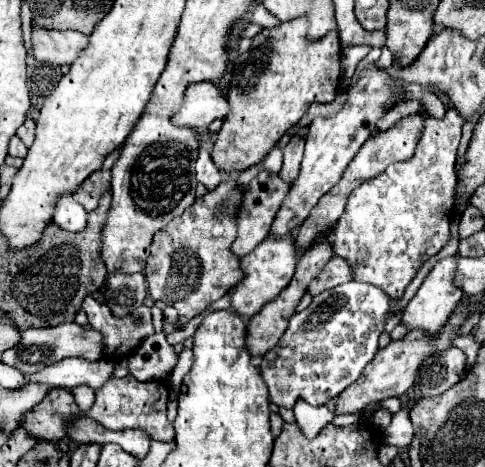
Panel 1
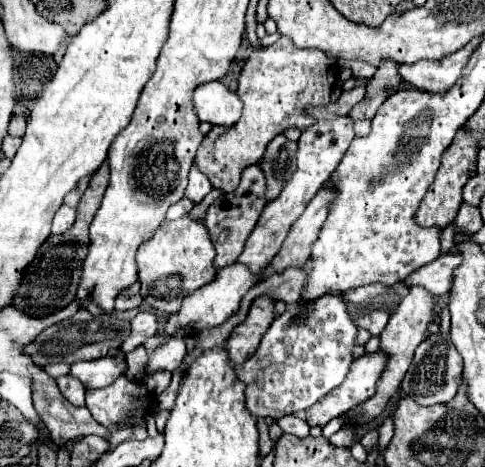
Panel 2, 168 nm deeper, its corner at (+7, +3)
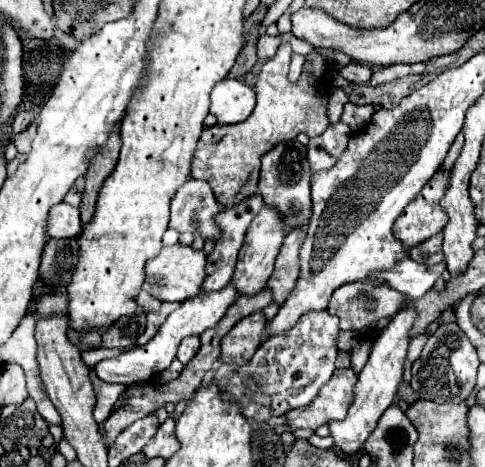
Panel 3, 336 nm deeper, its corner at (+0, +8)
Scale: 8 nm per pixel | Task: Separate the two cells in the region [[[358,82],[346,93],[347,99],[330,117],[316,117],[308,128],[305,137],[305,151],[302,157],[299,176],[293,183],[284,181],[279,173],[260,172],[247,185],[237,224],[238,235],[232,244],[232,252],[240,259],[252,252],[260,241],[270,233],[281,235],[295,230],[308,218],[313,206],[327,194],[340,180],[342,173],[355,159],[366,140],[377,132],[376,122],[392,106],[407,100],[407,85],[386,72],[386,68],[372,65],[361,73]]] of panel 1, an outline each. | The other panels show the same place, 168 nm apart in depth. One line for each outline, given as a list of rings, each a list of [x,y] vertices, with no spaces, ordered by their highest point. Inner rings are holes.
[[[372,65],[361,73],[358,82],[346,93],[347,99],[330,117],[316,117],[308,128],[305,137],[305,151],[302,157],[299,176],[292,183],[291,192],[284,198],[278,209],[271,233],[281,235],[295,230],[305,218],[308,218],[313,206],[327,194],[340,180],[342,173],[355,159],[366,140],[377,132],[376,122],[380,120],[392,106],[407,100],[407,85],[386,72],[386,68]]]
[[[268,171],[260,172],[256,178],[247,185],[246,193],[242,199],[242,206],[239,213],[239,223],[237,224],[238,235],[236,241],[232,244],[232,252],[239,256],[240,259],[249,252],[252,252],[265,236],[270,235],[271,226],[275,216],[284,203],[284,198],[291,192],[292,183],[284,181],[279,173]]]

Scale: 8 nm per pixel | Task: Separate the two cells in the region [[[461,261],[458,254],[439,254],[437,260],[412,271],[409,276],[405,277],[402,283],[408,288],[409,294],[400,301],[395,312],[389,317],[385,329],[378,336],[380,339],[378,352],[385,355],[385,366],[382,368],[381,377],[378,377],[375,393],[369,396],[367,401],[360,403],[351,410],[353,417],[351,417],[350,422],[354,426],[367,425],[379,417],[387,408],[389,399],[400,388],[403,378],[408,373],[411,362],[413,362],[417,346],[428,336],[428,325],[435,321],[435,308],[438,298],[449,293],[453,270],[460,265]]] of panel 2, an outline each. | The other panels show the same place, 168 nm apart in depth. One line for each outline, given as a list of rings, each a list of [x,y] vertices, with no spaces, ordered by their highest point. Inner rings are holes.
[[[439,254],[437,260],[412,271],[402,282],[408,290],[423,288],[430,296],[441,297],[450,291],[453,270],[461,263],[458,254]]]
[[[412,288],[409,290],[409,294],[400,301],[395,312],[391,314],[385,329],[378,336],[380,339],[378,352],[385,355],[386,363],[382,368],[381,377],[378,377],[375,393],[369,396],[367,401],[360,403],[351,410],[353,417],[351,417],[350,422],[354,426],[371,423],[387,408],[389,399],[395,395],[403,382],[403,378],[408,373],[417,346],[428,336],[427,327],[432,321],[435,321],[437,302],[438,297],[430,296],[429,292],[426,292],[423,288]]]

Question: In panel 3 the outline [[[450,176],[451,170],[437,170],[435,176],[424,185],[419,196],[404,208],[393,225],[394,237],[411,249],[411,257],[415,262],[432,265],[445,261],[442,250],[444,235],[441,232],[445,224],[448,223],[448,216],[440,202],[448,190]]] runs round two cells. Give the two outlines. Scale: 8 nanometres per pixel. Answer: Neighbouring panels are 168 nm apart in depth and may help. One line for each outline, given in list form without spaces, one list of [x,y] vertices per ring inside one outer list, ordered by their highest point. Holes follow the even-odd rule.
[[[439,169],[424,185],[419,196],[406,208],[393,225],[394,237],[412,249],[416,244],[441,233],[448,216],[440,205],[448,190],[451,170]]]
[[[442,233],[435,234],[416,244],[411,249],[412,260],[421,264],[436,264],[445,261],[444,252],[442,250],[444,235]]]

